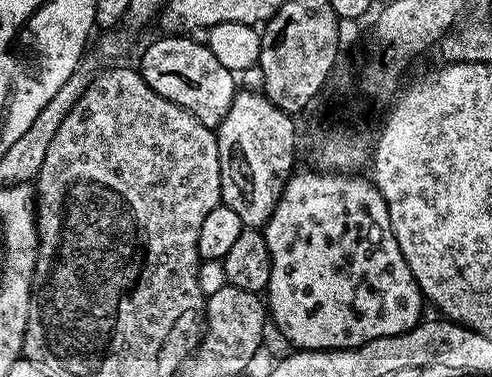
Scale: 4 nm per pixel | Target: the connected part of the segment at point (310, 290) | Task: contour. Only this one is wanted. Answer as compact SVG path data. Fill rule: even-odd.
M293 170L274 213L262 230L270 249L266 311L276 327L301 351L348 351L378 337L406 333L421 322L426 300L394 237L390 209L371 178L360 173Z

